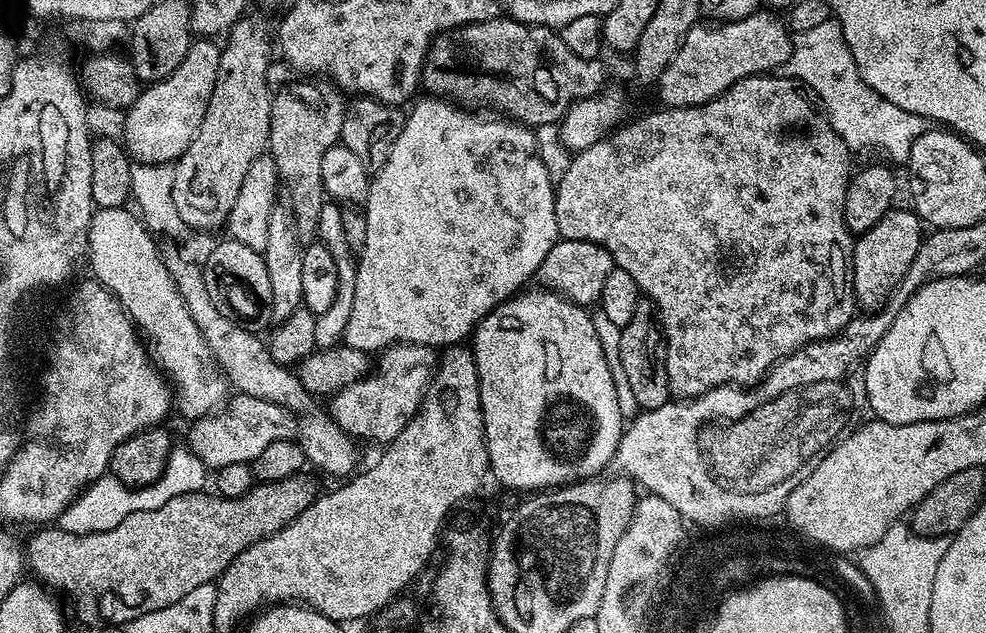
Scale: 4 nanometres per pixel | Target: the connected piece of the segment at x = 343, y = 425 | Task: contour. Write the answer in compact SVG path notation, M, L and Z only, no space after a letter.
M396 344L383 349L380 358L377 364L375 361L375 371L331 397L330 416L344 433L357 441L377 440L384 446L395 440L396 435L418 415L424 393L432 383L438 356L427 344Z

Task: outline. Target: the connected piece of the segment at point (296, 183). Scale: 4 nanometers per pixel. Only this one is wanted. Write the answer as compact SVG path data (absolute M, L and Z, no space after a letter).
M272 62L268 66L272 105L267 151L276 164L276 175L283 191L284 188L288 191L288 204L296 219L297 234L312 238L317 235L317 220L326 203L321 175L322 156L337 147L340 140L346 96L335 84L324 78L288 80L289 65L279 63Z

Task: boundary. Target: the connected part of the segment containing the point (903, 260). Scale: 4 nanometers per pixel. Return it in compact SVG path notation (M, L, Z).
M893 206L872 228L855 237L852 249L852 290L857 301L876 308L896 291L922 239L920 220L908 208Z

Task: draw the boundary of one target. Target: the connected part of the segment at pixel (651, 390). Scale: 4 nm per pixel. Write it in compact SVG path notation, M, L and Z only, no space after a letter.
M642 298L638 302L638 310L634 310L634 318L630 318L630 322L626 322L626 326L621 328L620 341L618 342L620 371L626 374L626 378L630 382L631 399L636 400L637 409L647 410L669 403L670 389L668 387L668 371L664 365L665 351L666 341L664 339L664 326L660 323L660 312L654 301Z

